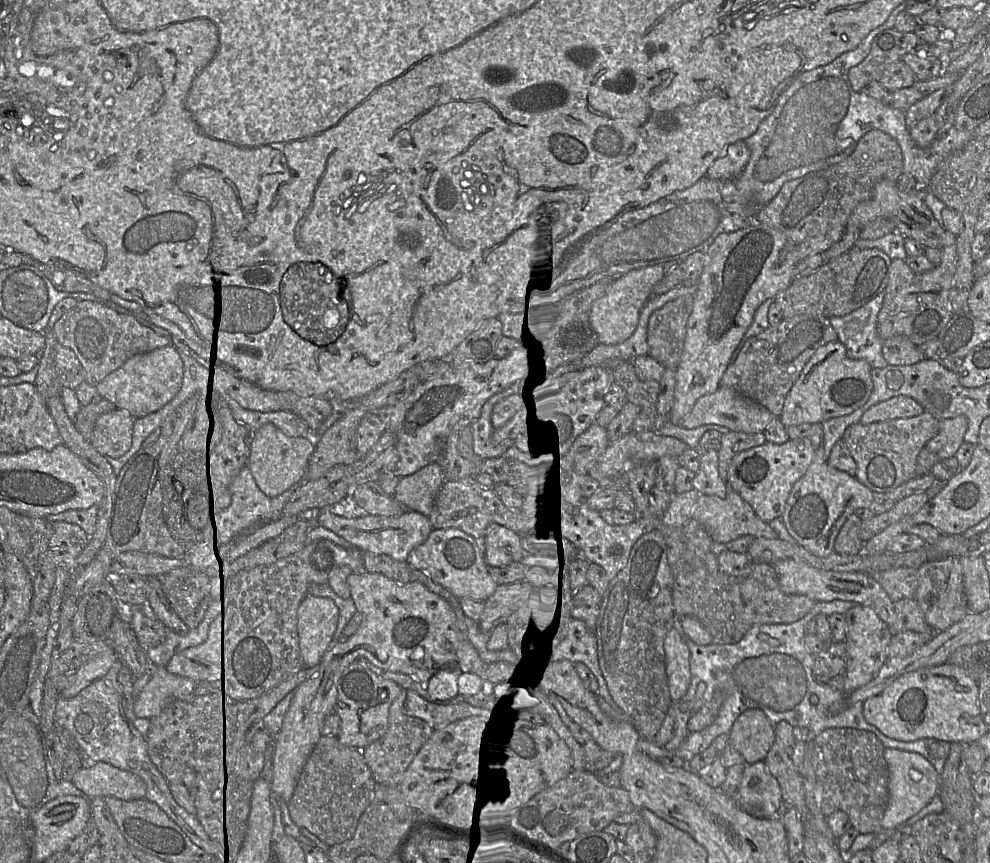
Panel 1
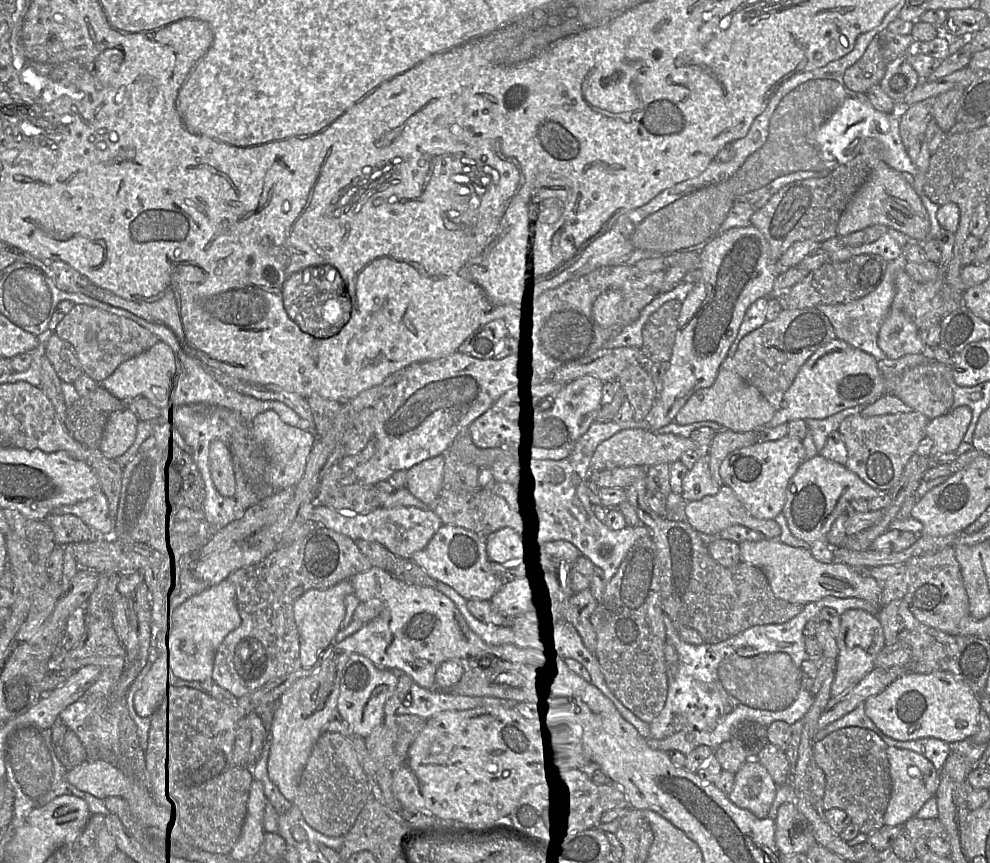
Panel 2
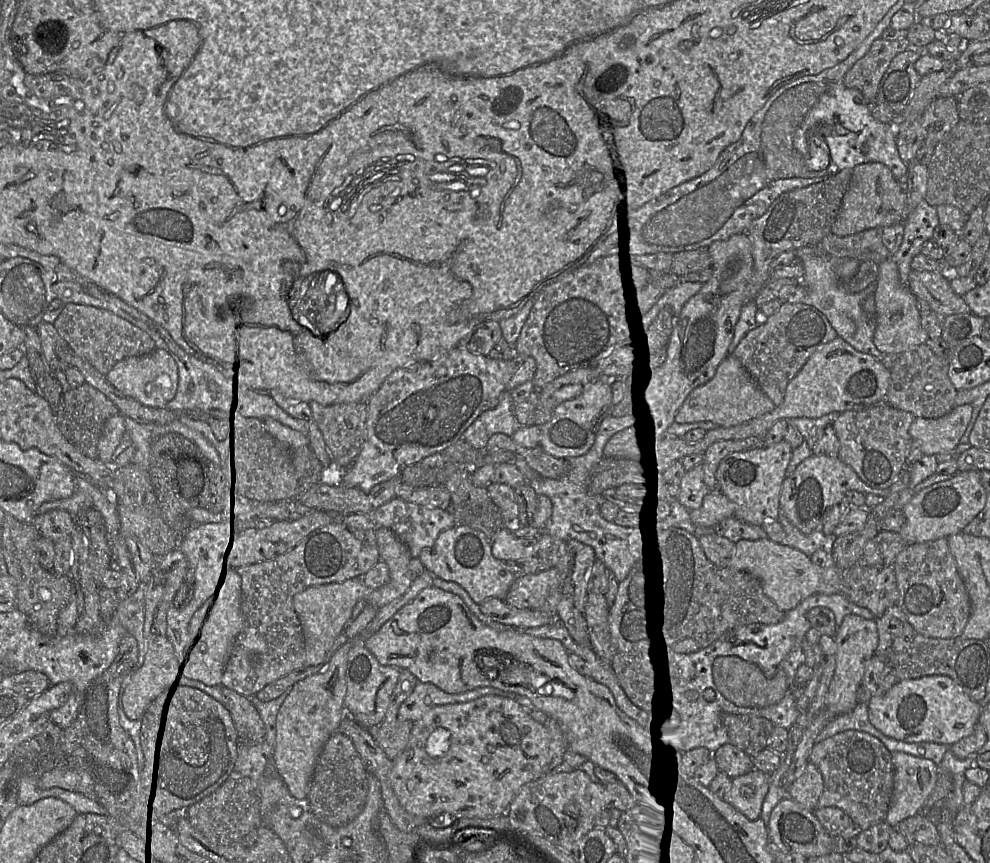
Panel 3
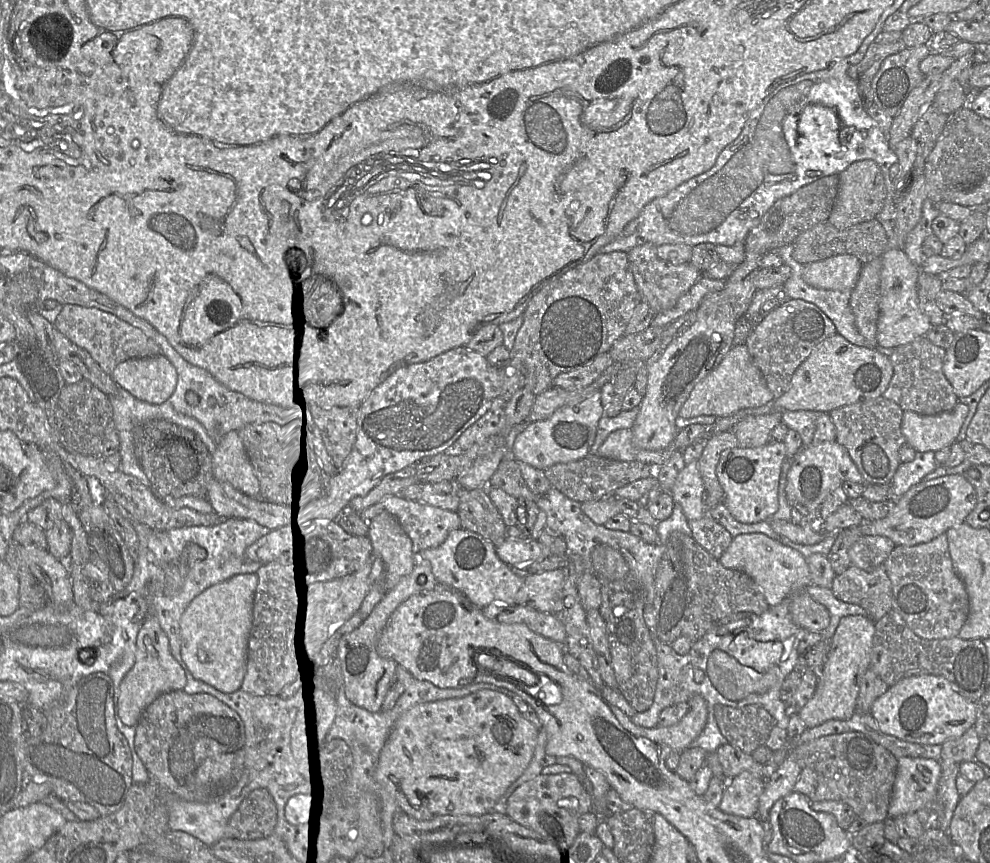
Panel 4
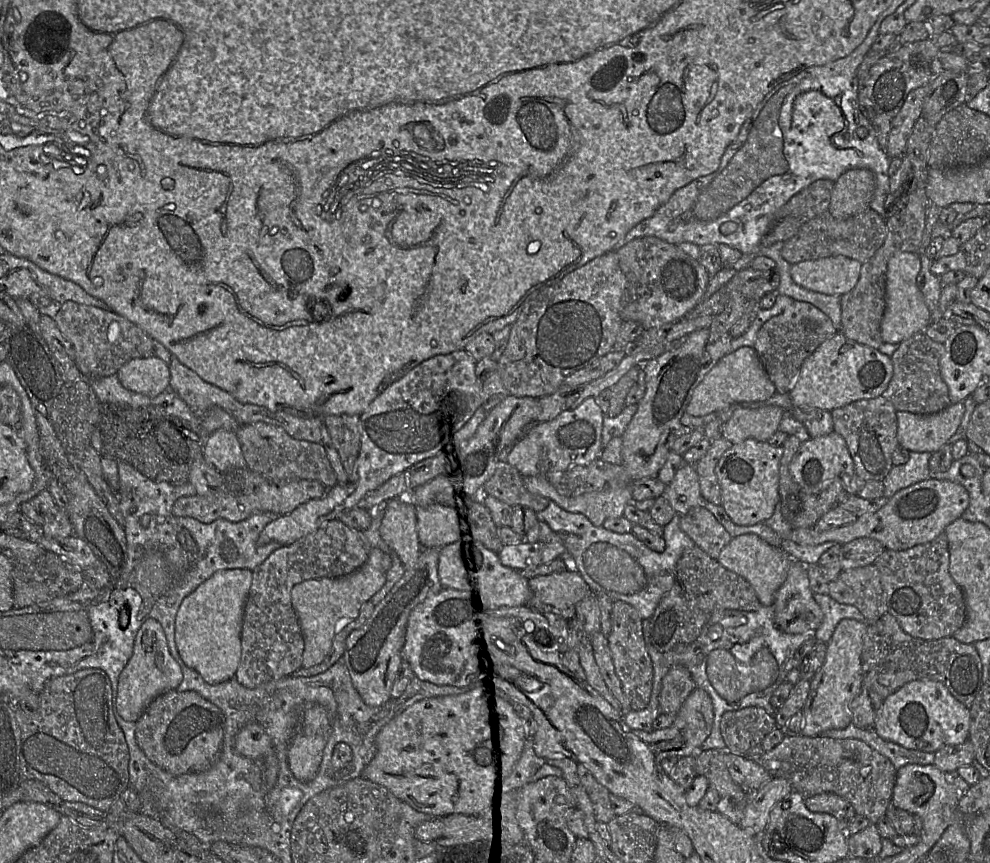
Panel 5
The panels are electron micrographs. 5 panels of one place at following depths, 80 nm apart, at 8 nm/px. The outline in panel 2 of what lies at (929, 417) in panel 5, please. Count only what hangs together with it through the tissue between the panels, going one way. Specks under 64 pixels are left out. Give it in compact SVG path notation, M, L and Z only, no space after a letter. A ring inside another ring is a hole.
M960 406L945 415L929 421L926 437L933 441L931 456L955 452L972 420L972 411L968 406Z

